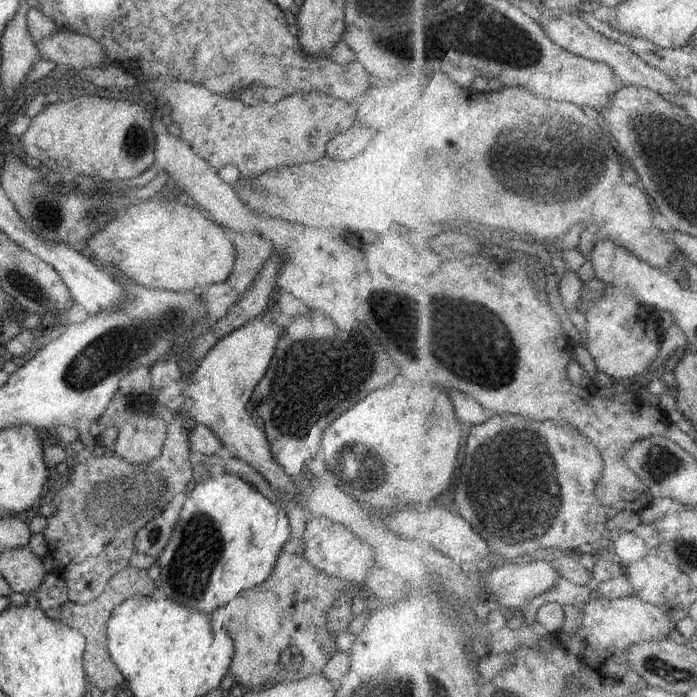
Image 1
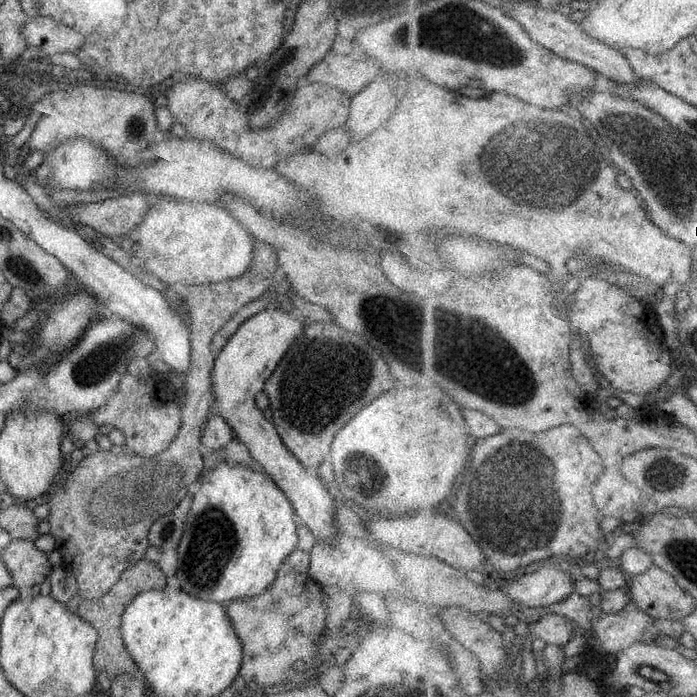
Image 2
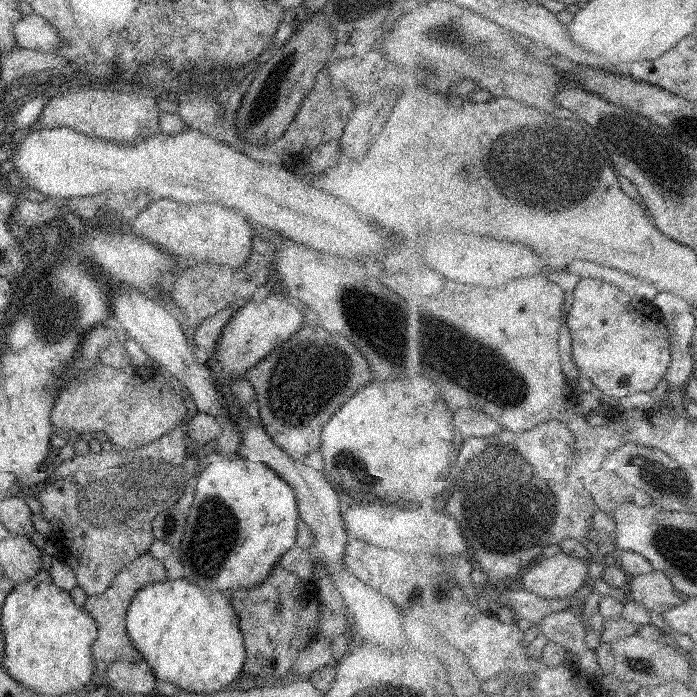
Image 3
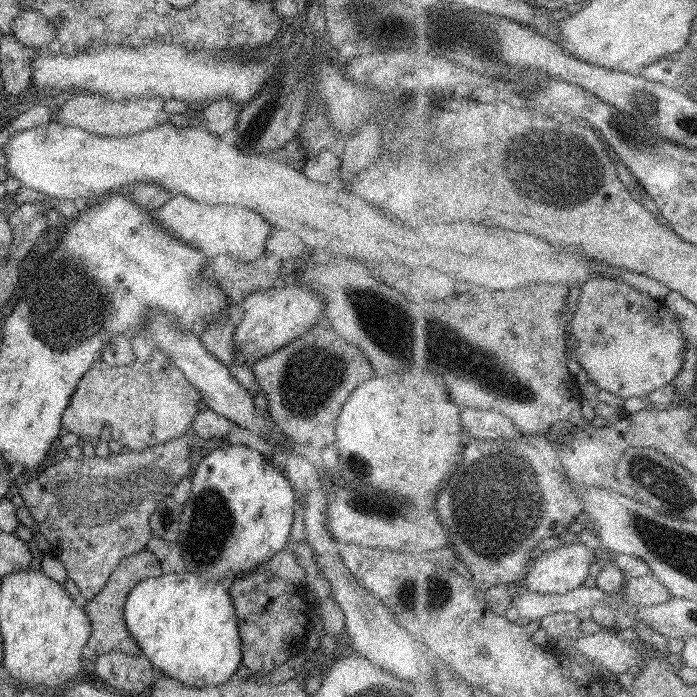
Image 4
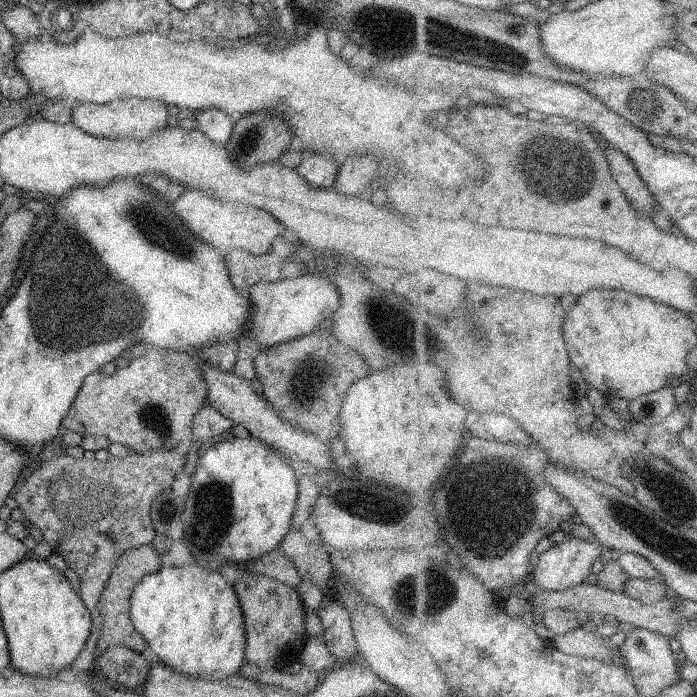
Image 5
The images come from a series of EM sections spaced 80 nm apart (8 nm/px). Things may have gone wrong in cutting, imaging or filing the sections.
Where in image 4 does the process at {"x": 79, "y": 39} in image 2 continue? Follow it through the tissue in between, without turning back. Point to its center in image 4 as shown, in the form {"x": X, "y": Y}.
{"x": 37, "y": 33}

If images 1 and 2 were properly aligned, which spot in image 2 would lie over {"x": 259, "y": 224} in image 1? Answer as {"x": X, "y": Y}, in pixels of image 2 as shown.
{"x": 270, "y": 220}

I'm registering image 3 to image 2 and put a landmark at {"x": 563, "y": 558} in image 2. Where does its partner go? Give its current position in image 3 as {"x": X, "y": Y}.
{"x": 562, "y": 555}

